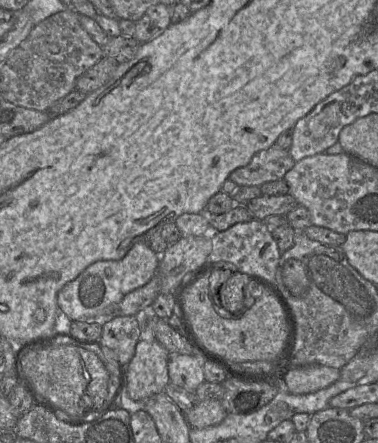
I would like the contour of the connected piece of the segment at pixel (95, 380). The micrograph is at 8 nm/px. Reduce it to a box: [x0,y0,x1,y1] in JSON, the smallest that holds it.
[20,345,108,418]

